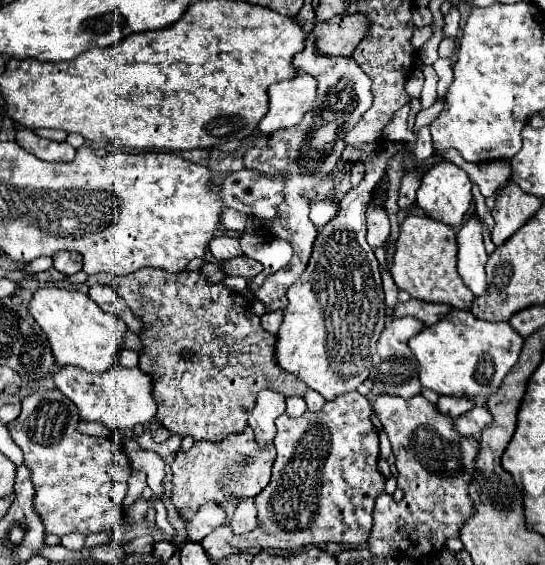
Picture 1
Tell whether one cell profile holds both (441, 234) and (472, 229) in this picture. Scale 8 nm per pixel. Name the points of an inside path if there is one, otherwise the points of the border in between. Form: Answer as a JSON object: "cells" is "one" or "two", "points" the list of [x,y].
{"cells":"two","points":[[456,231],[457,270],[460,274],[460,277],[462,277],[463,282],[470,288],[470,291],[472,291],[472,293],[474,293],[475,296]]}

